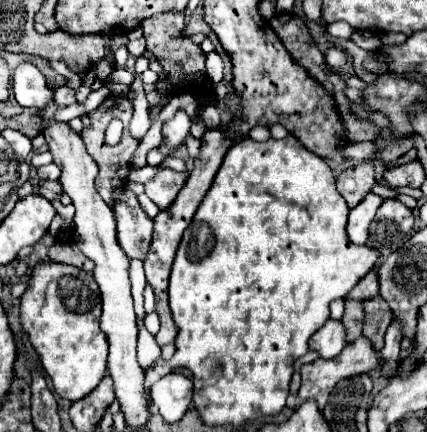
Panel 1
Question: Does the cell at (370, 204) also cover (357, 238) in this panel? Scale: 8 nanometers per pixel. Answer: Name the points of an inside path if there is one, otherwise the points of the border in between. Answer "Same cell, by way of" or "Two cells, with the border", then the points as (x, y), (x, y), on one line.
Same cell, by way of (362, 221)

